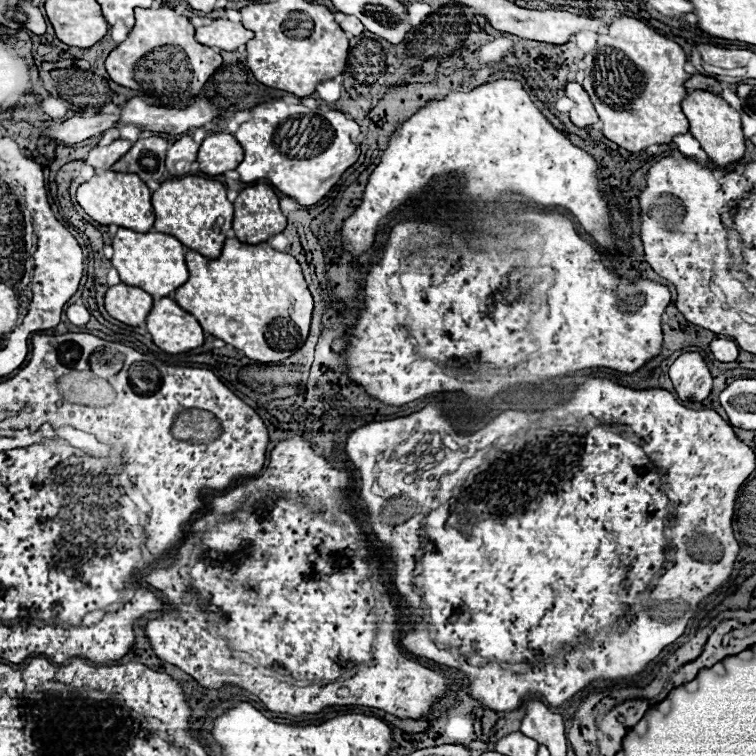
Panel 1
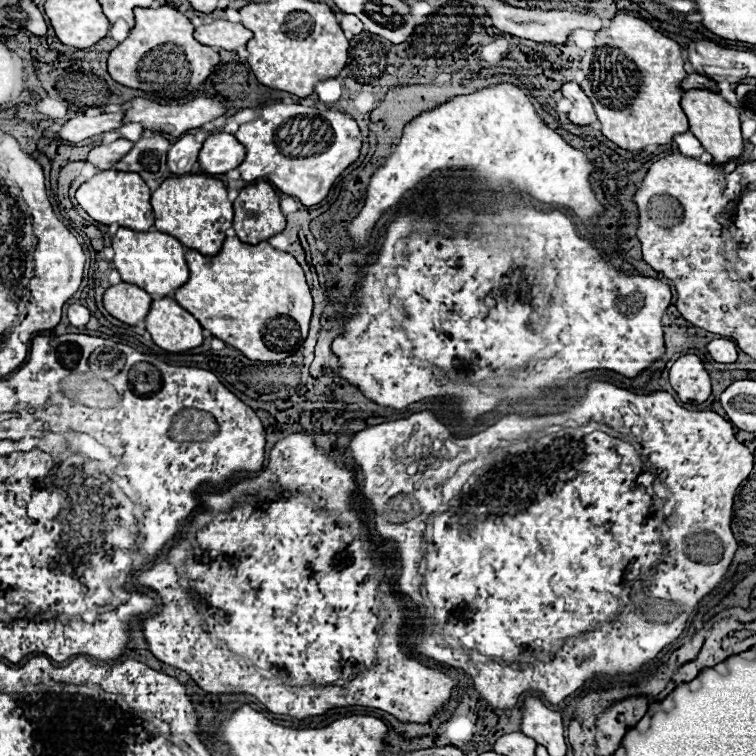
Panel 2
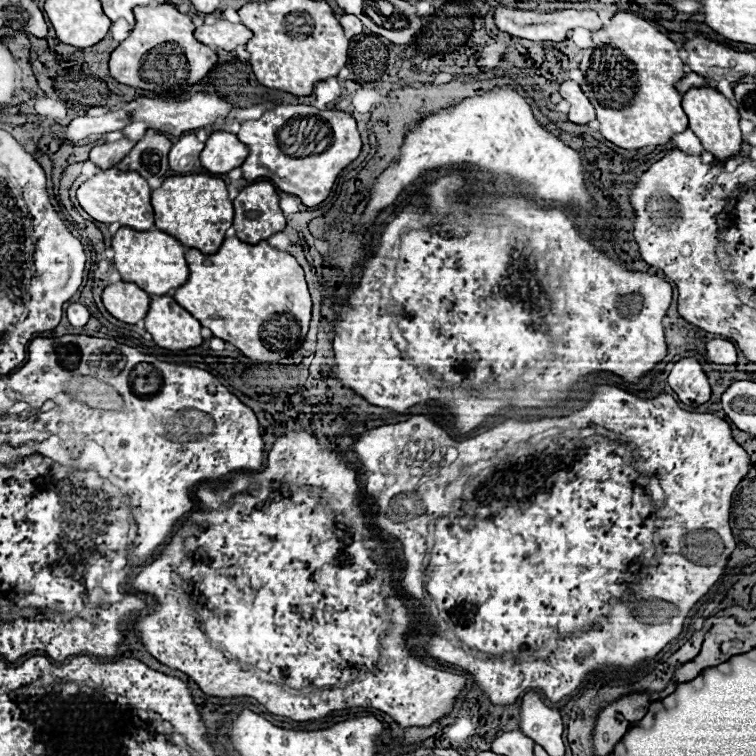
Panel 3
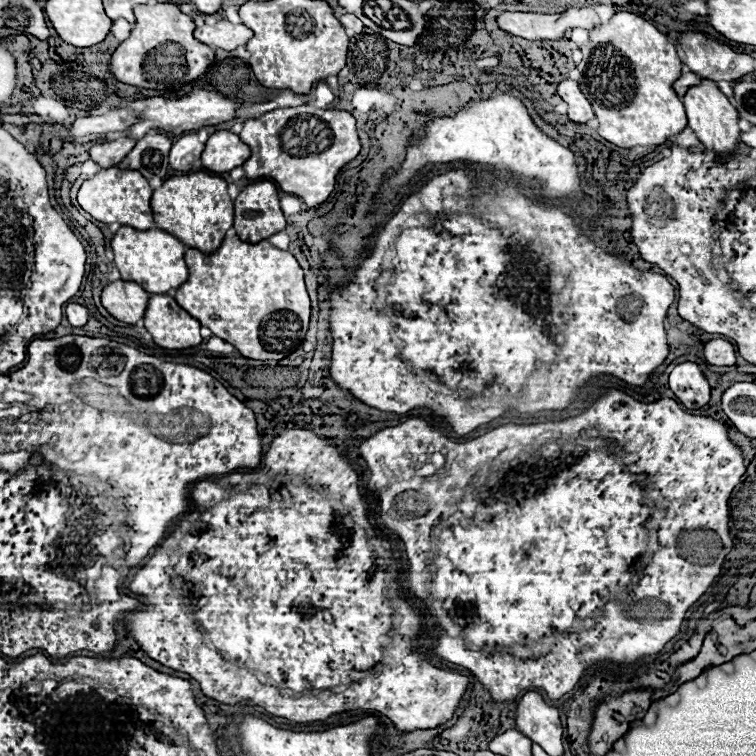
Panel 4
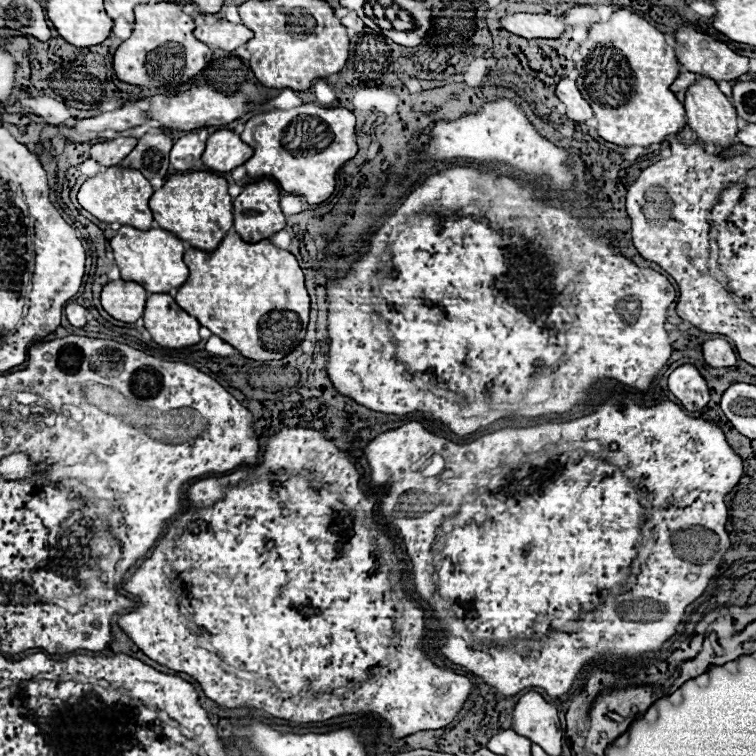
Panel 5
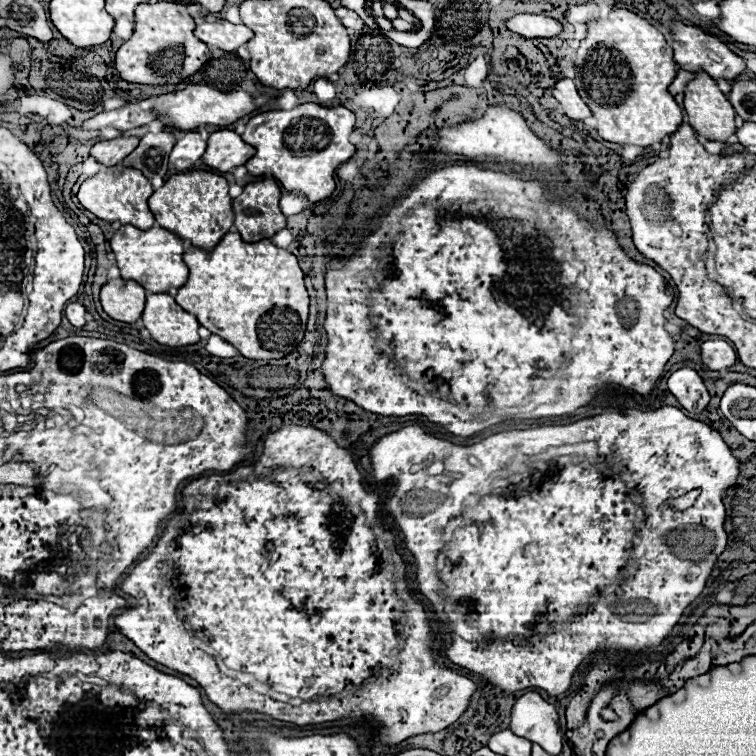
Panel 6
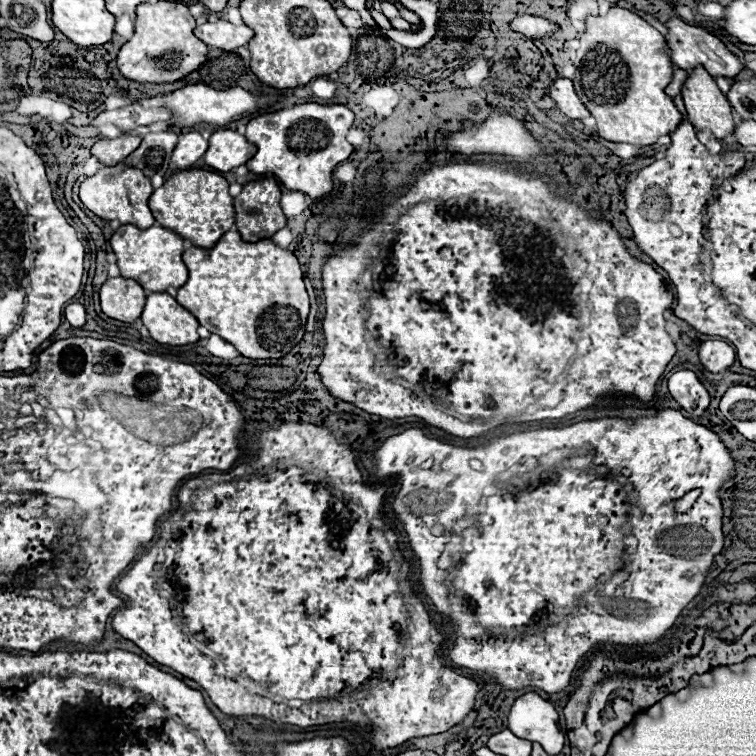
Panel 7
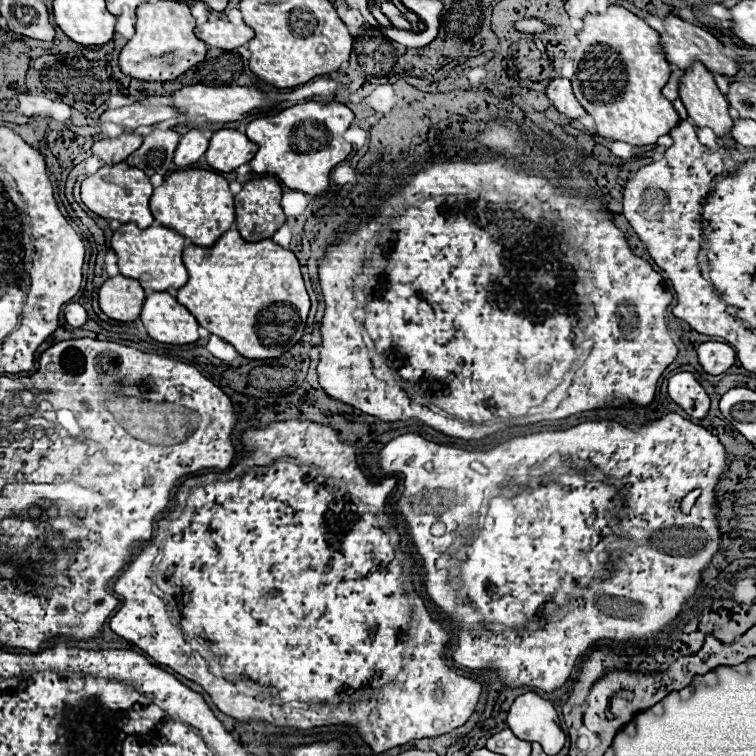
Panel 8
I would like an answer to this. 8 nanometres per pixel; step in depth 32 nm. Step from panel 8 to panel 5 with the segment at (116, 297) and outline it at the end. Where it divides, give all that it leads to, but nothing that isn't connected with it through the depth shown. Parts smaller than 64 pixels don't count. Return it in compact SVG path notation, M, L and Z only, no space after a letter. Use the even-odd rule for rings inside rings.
M114 280L108 282L102 290L102 308L116 320L136 322L144 314L146 290L136 282Z

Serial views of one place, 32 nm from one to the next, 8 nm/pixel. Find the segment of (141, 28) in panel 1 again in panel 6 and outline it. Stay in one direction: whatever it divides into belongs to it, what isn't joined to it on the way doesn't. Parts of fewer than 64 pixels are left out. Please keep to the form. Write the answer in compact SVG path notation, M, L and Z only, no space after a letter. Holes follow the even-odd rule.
M154 2L138 6L134 34L116 52L114 66L118 70L118 76L132 84L150 84L150 86L184 82L210 60L208 46L192 34L194 26L196 26L194 18L186 12L186 6L182 4ZM164 50L176 50L176 52L164 52Z

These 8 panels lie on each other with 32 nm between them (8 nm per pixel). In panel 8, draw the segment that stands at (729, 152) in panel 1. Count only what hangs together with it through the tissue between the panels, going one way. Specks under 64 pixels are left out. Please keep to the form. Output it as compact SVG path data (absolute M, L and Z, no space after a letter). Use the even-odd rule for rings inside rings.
M700 62L686 70L680 82L680 98L698 128L712 128L714 134L722 138L730 132L730 126L734 126L726 96Z

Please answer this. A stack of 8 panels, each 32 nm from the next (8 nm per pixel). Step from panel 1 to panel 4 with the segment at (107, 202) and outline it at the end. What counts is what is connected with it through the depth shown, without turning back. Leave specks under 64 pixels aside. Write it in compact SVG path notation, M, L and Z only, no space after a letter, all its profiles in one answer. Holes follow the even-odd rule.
M106 168L100 170L94 178L86 180L78 190L78 204L96 220L104 224L120 222L122 226L132 226L136 230L150 230L154 226L152 208L150 208L152 188L142 174L134 170L120 170L120 168Z

